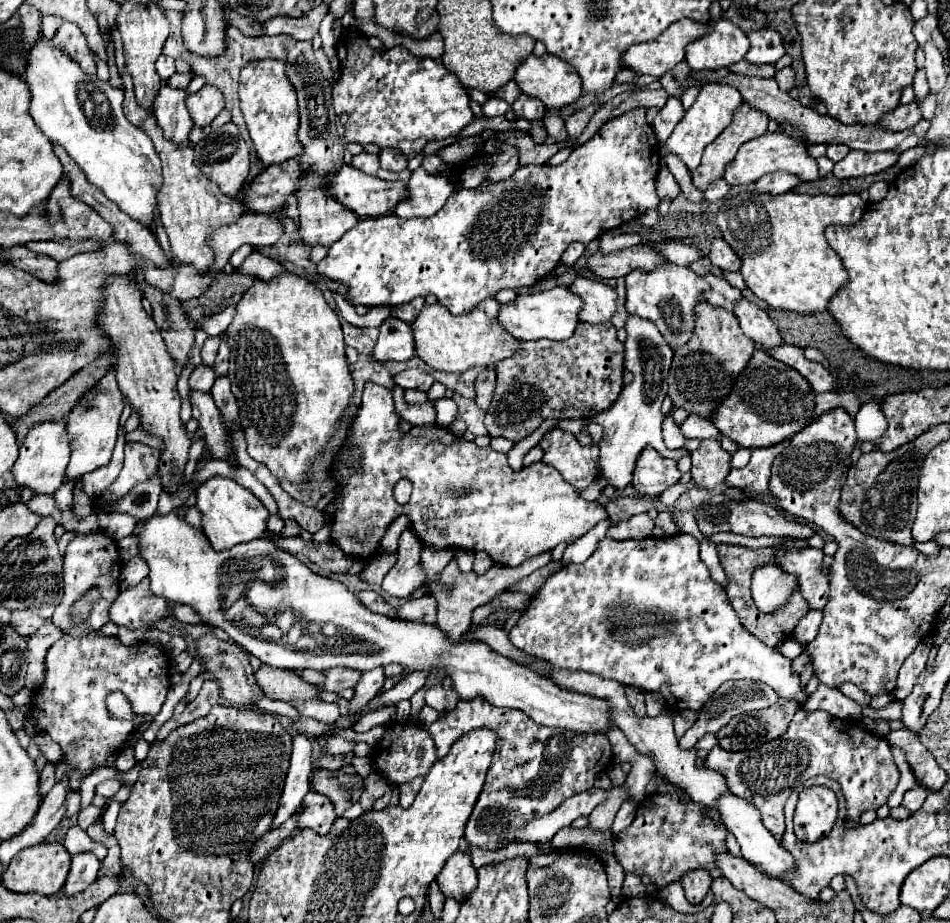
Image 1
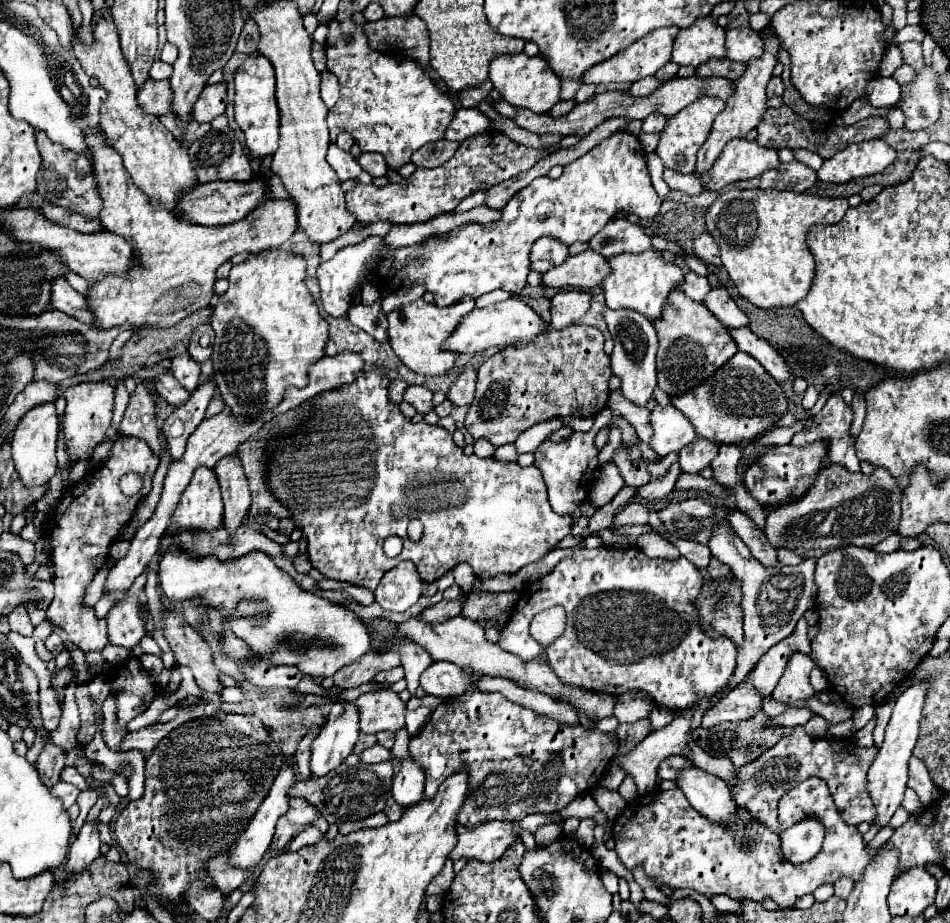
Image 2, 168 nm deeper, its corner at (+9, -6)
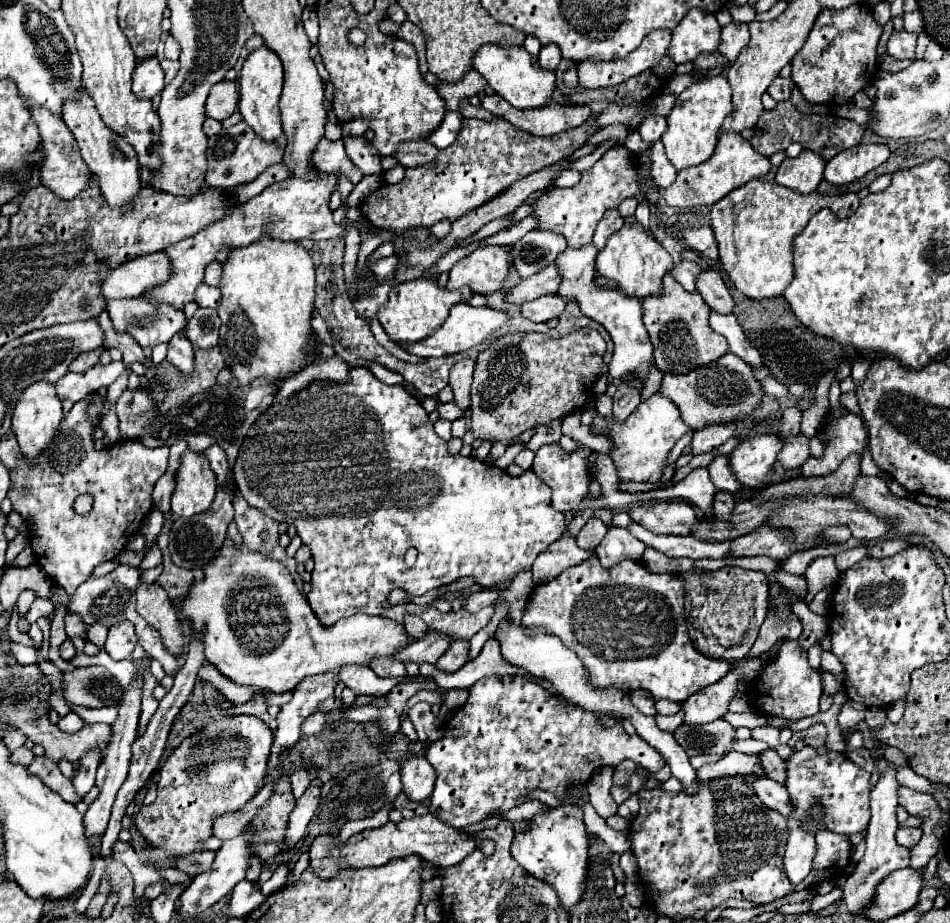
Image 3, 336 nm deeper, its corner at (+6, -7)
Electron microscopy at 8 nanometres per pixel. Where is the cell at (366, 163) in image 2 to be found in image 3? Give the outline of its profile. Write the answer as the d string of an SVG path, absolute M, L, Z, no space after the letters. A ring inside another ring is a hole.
M345 136L343 144L349 160L359 166L363 174L381 174L381 156L371 142L363 136Z

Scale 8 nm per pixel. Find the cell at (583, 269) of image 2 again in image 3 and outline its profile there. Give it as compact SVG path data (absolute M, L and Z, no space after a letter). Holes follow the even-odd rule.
M555 264L545 266L541 272L519 280L519 284L515 284L507 294L505 294L505 302L511 304L523 304L529 300L535 300L539 296L545 294L555 294L559 286L559 278L557 278L557 268Z

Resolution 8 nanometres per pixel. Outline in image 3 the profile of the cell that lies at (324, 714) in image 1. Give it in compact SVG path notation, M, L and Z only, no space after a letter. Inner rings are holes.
M298 770L290 776L291 788L295 798L301 798L301 794L307 790L307 784L310 783L309 772L307 770Z

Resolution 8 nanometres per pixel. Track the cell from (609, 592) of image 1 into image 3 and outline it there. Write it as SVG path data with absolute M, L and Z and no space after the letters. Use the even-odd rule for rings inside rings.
M591 554L587 560L583 560L579 566L573 566L573 568L567 568L565 572L561 572L557 578L553 578L551 582L547 584L541 584L535 588L533 596L529 598L527 602L527 610L523 614L523 624L525 626L545 626L545 630L549 630L551 634L557 634L563 644L573 650L581 662L585 662L585 666L589 668L591 672L591 680L593 684L599 684L599 686L617 686L619 690L625 690L625 692L633 692L633 690L649 690L653 700L673 700L673 702L685 702L685 698L689 698L691 694L695 694L697 690L705 688L705 686L711 686L715 682L719 682L727 672L729 672L729 662L721 662L721 660L709 660L707 656L699 654L693 644L689 642L689 636L687 636L687 626L685 626L685 614L683 614L683 578L679 574L653 574L649 572L641 562L635 562L635 560L623 560L611 568L603 568L597 554Z

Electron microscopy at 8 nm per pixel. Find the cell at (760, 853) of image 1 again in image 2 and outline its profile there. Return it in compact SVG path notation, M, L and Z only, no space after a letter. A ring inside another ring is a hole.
M686 769L686 773L676 779L676 783L700 815L712 823L728 827L736 815L736 805L726 783L720 777L710 775L702 769Z

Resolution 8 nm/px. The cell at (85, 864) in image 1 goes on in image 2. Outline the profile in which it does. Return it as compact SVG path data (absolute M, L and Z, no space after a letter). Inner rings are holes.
M94 821L84 823L84 827L76 835L76 839L68 851L68 861L66 861L68 875L82 873L82 869L86 869L86 865L90 865L96 857L100 857L100 845L102 845L102 841L98 837L98 829L94 827Z

